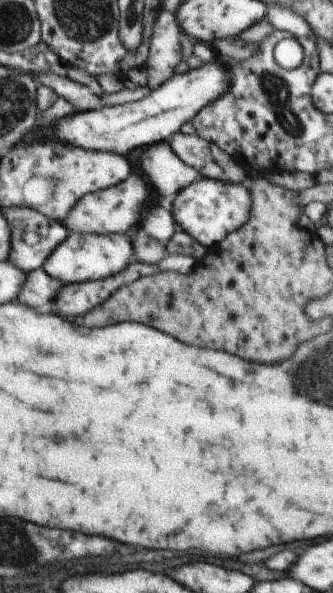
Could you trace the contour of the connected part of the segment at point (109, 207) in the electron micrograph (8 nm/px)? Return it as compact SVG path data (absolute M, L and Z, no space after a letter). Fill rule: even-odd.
M132 174L122 183L109 187L109 189L89 193L73 205L73 209L69 211L69 215L65 217L62 225L77 234L126 234L136 228L142 220L145 213L143 205L147 203L150 193L147 186L150 186L148 181L144 182L143 179Z

